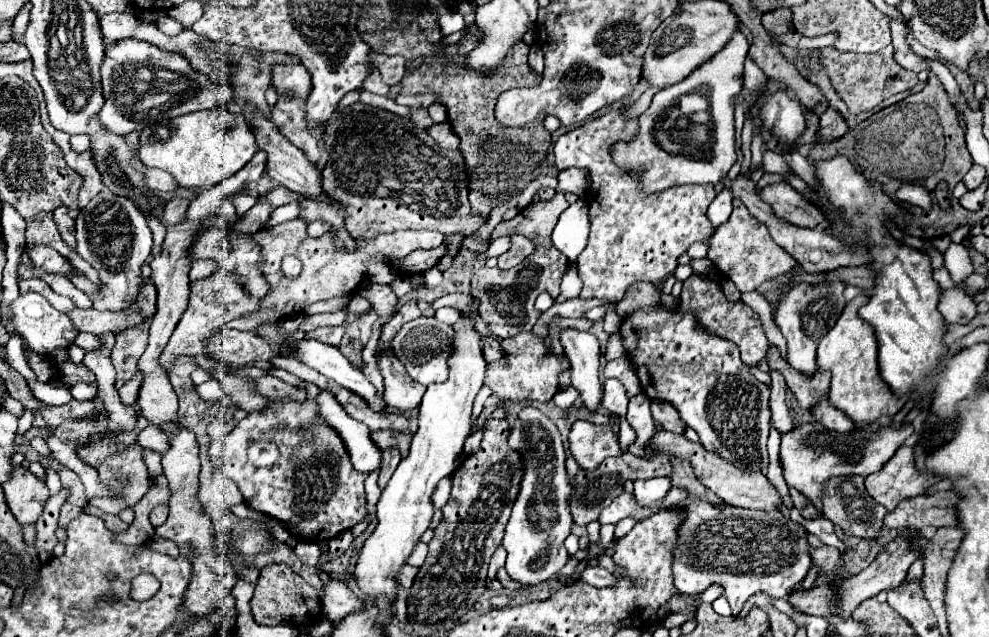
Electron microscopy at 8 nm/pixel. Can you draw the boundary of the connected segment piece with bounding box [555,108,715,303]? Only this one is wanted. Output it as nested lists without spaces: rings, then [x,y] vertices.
[[[627,108],[609,110],[591,118],[583,126],[559,136],[555,142],[557,168],[561,170],[561,162],[571,162],[571,166],[587,170],[591,178],[587,192],[591,234],[589,244],[577,258],[579,276],[583,280],[579,296],[607,298],[611,303],[619,302],[627,286],[635,280],[655,284],[667,278],[675,270],[677,258],[687,252],[693,242],[713,234],[713,226],[705,216],[707,206],[715,198],[711,184],[671,186],[663,192],[645,194],[639,182],[641,170],[623,170],[613,164],[611,148],[637,136],[637,116],[627,118],[625,110]]]

